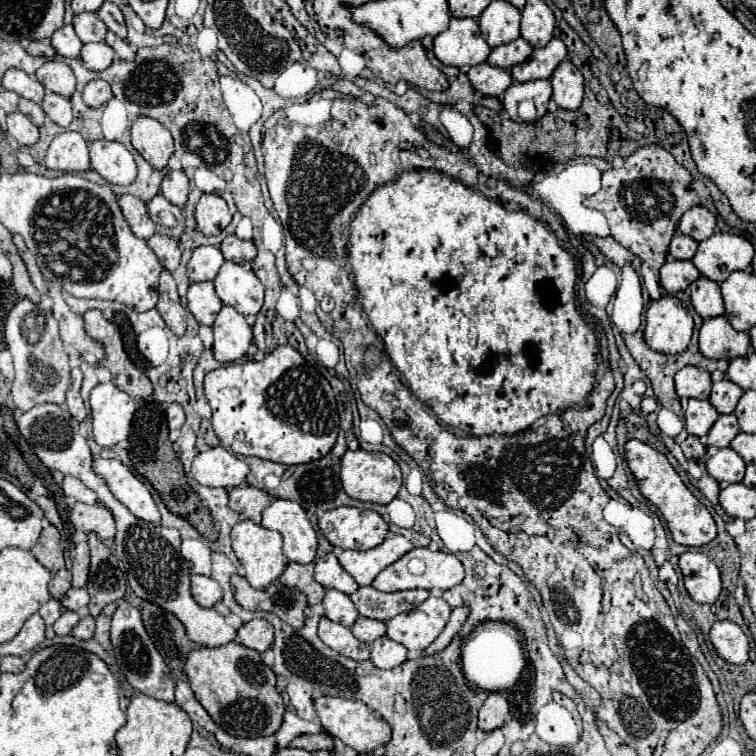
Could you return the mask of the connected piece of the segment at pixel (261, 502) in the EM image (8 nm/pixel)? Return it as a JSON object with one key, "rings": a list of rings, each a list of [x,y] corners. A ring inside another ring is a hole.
{"rings":[[[233,487],[229,491],[229,507],[237,511],[239,515],[259,523],[261,521],[261,511],[273,501],[273,497],[257,487]]]}

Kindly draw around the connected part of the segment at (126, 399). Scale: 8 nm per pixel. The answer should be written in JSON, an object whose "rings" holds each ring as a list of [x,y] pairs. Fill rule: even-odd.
{"rings":[[[109,381],[109,383],[101,383],[101,385],[97,385],[97,387],[91,391],[91,399],[89,399],[89,403],[91,403],[91,414],[80,423],[79,431],[88,441],[89,435],[91,435],[91,437],[95,437],[95,441],[97,441],[101,447],[110,448],[103,449],[103,451],[101,451],[101,456],[92,453],[93,459],[95,459],[95,457],[101,457],[101,459],[107,459],[103,457],[113,457],[113,459],[115,459],[118,455],[118,458],[123,465],[125,464],[125,467],[132,468],[128,447],[131,422],[133,419],[133,413],[135,413],[135,399],[133,399],[131,395],[127,395],[125,391],[117,389],[117,387]]]}

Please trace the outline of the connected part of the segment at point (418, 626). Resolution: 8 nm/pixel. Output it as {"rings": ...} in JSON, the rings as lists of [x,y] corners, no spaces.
{"rings":[[[431,595],[415,609],[391,617],[387,621],[387,637],[405,645],[409,651],[423,651],[439,637],[449,615],[451,607],[447,601]]]}

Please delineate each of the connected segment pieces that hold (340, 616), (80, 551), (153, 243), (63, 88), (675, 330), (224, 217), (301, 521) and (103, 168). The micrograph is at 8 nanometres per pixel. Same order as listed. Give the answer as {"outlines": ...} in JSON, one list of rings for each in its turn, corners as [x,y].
{"outlines":[[[[337,589],[327,591],[327,595],[323,599],[323,607],[325,607],[325,617],[329,617],[335,623],[353,625],[357,619],[357,609],[355,609],[353,601],[349,599],[349,595],[345,595]]],[[[79,543],[75,547],[71,575],[73,575],[73,587],[85,587],[87,577],[89,577],[89,547],[87,547],[87,543]]],[[[155,233],[151,239],[147,239],[147,245],[151,247],[151,251],[157,255],[159,263],[161,263],[167,271],[175,271],[175,269],[179,267],[181,249],[179,249],[179,243],[177,243],[175,239]]],[[[45,61],[37,73],[35,73],[37,81],[57,93],[57,95],[63,95],[63,97],[71,97],[73,91],[75,91],[75,75],[73,75],[73,69],[63,63],[63,61]]],[[[671,295],[651,301],[645,313],[645,343],[659,353],[683,353],[691,341],[693,317],[685,305]]],[[[203,193],[195,207],[195,221],[203,235],[219,235],[219,231],[229,225],[231,211],[223,197],[215,193]]],[[[275,499],[265,511],[261,525],[275,529],[283,535],[285,557],[297,563],[311,563],[317,551],[317,535],[311,527],[305,511],[295,501]]],[[[93,141],[91,149],[91,167],[113,185],[131,185],[137,177],[137,165],[133,155],[125,145],[115,141]]]]}

